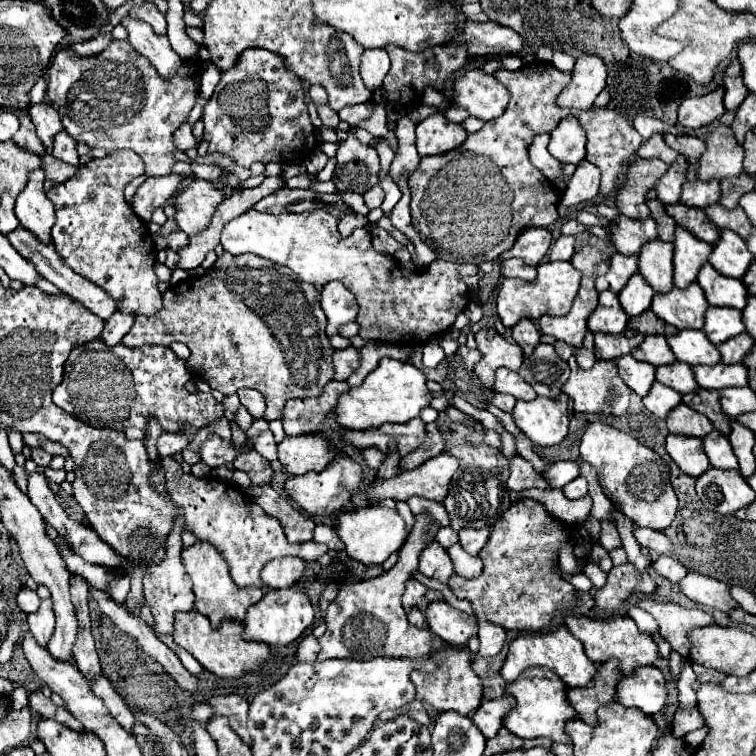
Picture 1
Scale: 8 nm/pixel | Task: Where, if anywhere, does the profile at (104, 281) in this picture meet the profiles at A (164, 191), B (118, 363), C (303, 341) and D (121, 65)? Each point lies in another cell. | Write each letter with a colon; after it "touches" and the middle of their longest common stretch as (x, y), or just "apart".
A: touches (137, 214)
B: apart
C: touches (156, 311)
D: touches (134, 152)

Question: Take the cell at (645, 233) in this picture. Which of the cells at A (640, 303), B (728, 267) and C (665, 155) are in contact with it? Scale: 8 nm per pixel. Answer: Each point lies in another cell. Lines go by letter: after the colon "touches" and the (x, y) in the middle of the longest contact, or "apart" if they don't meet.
A: apart
B: apart
C: apart

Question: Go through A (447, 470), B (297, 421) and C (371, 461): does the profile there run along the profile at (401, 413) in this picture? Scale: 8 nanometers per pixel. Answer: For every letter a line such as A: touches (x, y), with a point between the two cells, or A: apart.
A: apart
B: touches (338, 399)
C: apart

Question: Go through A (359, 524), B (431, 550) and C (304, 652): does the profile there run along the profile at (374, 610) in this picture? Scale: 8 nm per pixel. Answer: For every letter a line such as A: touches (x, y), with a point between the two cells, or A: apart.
A: touches (403, 544)
B: touches (422, 551)
C: touches (319, 649)

